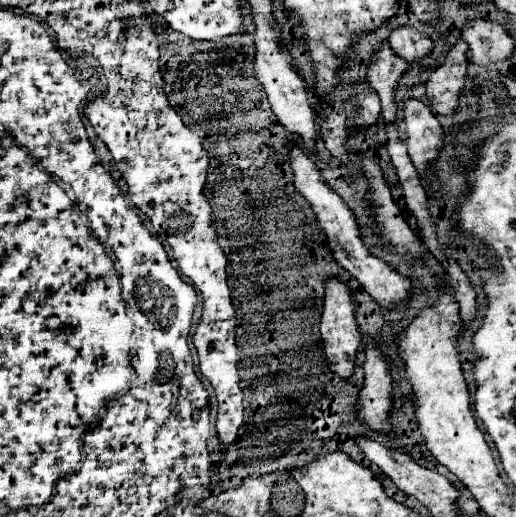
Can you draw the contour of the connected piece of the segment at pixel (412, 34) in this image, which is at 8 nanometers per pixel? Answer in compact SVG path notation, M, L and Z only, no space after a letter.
M397 27L389 35L389 43L393 43L393 51L403 57L407 63L417 61L419 57L431 53L433 41L425 35L421 35L415 27Z

